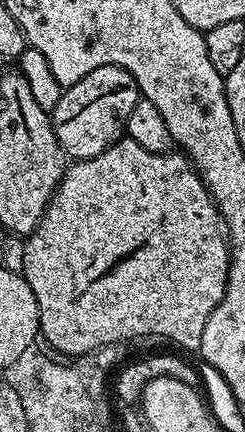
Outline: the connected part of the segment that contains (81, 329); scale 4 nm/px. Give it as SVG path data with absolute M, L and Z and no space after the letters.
M122 138L114 142L110 148L103 150L103 154L95 154L95 158L87 158L70 163L65 169L63 178L59 182L59 186L55 190L55 194L49 199L47 210L43 214L43 218L39 222L39 226L35 226L35 230L29 236L24 237L23 243L23 266L20 273L25 277L27 286L31 286L31 290L35 290L35 302L39 302L39 318L41 319L41 336L51 347L57 352L62 352L62 357L76 358L94 352L99 346L107 346L108 344L119 344L122 342L133 342L142 336L159 336L162 341L178 344L181 348L200 349L201 339L203 338L203 326L207 326L207 318L211 318L211 310L215 310L215 306L219 306L219 302L223 298L223 294L227 290L227 278L229 277L229 242L226 233L223 231L223 221L220 212L217 210L217 204L209 196L209 191L205 188L201 176L190 162L188 156L180 150L170 150L168 152L152 152L151 150L143 150L143 146L139 146L139 142L128 138Z

